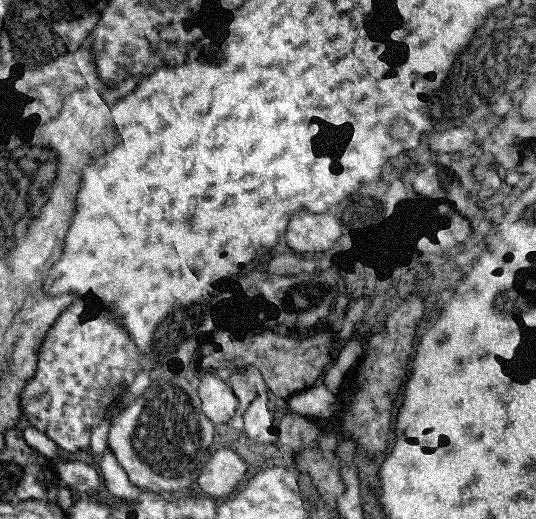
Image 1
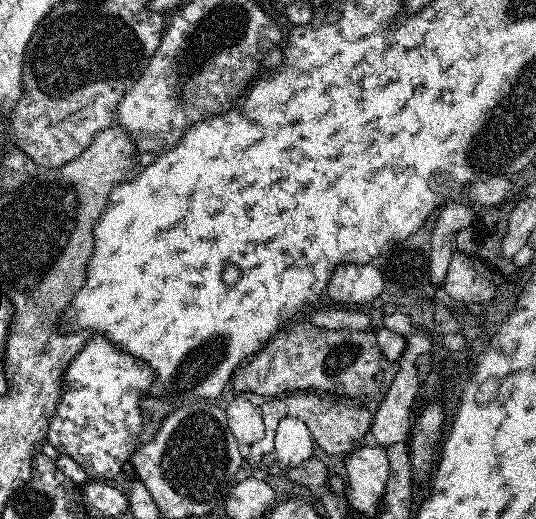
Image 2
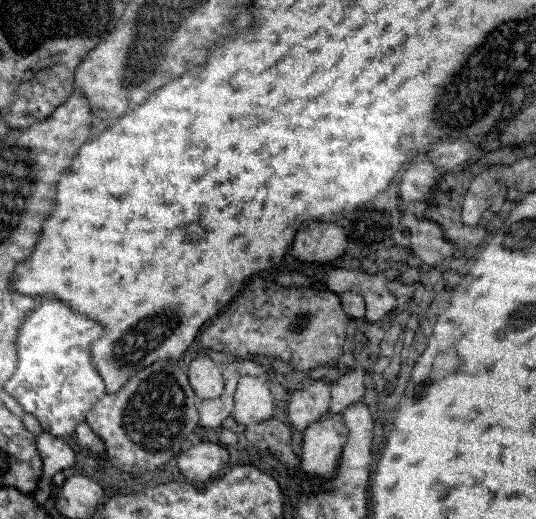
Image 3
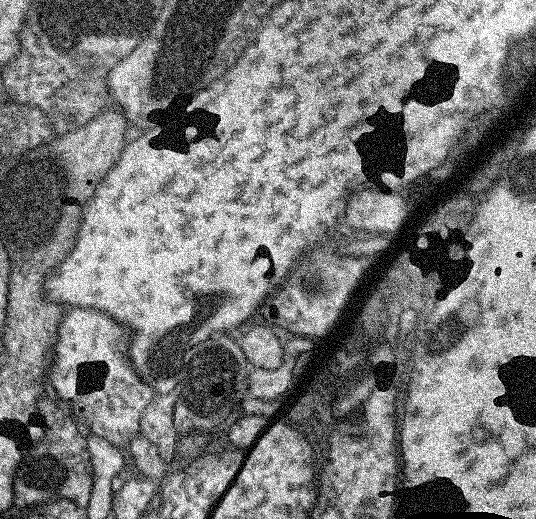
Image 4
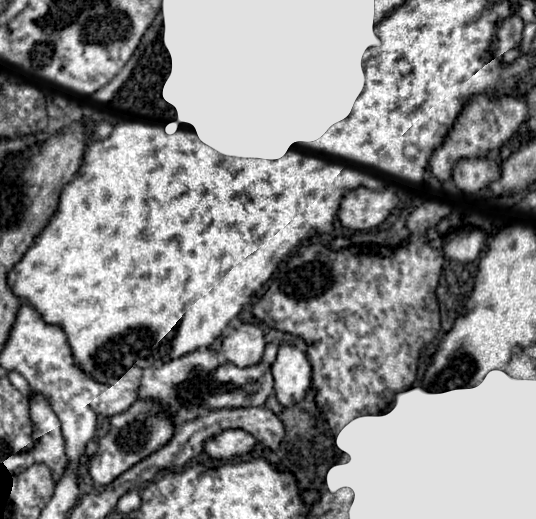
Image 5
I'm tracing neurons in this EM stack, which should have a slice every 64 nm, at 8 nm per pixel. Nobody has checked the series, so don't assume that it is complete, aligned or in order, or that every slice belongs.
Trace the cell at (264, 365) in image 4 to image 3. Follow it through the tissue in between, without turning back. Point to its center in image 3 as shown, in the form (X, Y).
(205, 377)

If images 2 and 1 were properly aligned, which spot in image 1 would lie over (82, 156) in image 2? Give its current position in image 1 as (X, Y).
(56, 128)

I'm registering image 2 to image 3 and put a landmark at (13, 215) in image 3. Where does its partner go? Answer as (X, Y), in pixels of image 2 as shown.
(49, 259)

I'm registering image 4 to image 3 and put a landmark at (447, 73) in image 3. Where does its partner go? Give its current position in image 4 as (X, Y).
(508, 48)

